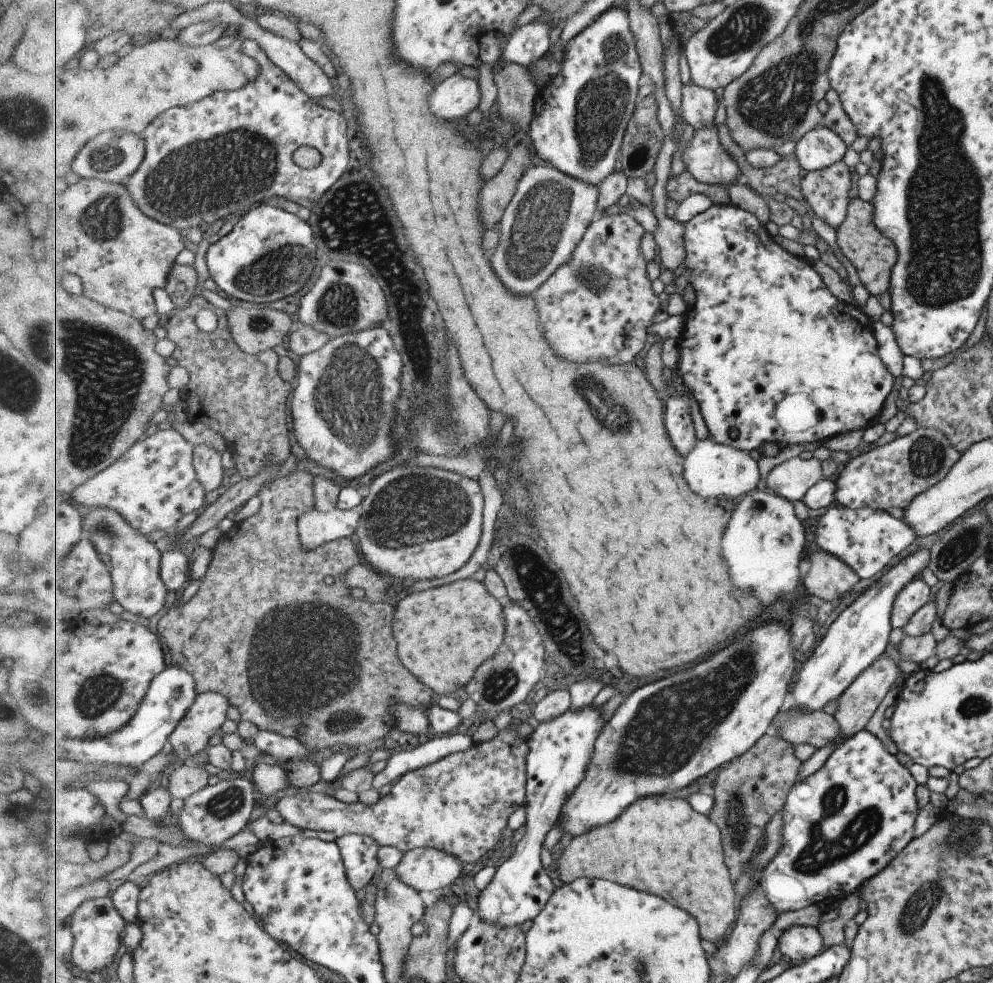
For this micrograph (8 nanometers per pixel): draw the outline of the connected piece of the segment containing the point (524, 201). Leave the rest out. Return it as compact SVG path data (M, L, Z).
M553 165L533 166L525 172L501 224L502 242L492 256L496 274L514 295L536 296L561 267L574 259L577 247L599 217L600 194L600 187L585 184Z

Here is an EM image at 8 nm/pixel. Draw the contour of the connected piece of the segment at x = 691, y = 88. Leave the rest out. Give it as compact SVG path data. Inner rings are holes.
M694 82L686 84L683 93L685 122L696 129L714 126L722 99L714 90L699 86Z

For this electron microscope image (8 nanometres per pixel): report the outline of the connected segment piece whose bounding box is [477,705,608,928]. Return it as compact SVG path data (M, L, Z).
M592 705L584 708L582 711L574 711L572 709L560 719L540 724L535 732L531 732L529 742L531 750L527 757L527 766L529 767L526 805L527 833L519 842L515 855L512 855L503 863L497 870L493 881L481 892L477 909L481 920L486 920L490 924L500 924L504 928L514 928L514 926L521 926L529 920L534 922L544 912L550 900L552 900L557 887L554 878L550 876L550 872L548 873L546 868L542 866L542 846L544 846L544 840L550 834L550 830L562 818L568 799L582 785L582 782L585 782L590 762L594 757L594 752L597 750L598 738L601 737L608 724L603 720L602 709L603 706L594 708Z

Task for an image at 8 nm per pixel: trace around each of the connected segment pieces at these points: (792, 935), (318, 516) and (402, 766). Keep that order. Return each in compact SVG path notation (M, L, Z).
M792 926L778 939L783 954L800 965L814 958L824 948L824 939L816 927Z
M362 508L343 511L337 509L322 513L318 509L304 513L301 517L301 542L308 553L316 551L324 544L358 533L363 520Z
M452 734L447 737L436 735L429 743L411 752L392 755L387 767L375 776L375 788L382 789L388 784L399 782L406 774L418 771L449 758L452 754L470 751L477 744L472 736Z

